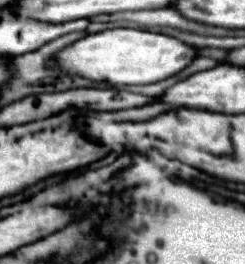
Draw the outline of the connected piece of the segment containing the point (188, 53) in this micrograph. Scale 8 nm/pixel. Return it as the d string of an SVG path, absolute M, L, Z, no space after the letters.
M117 28L87 34L85 38L71 44L71 48L63 48L63 52L59 52L59 68L63 68L63 72L75 72L75 76L83 76L85 80L109 82L113 86L149 84L165 80L183 70L195 58L195 52L195 48L171 36L133 28Z

